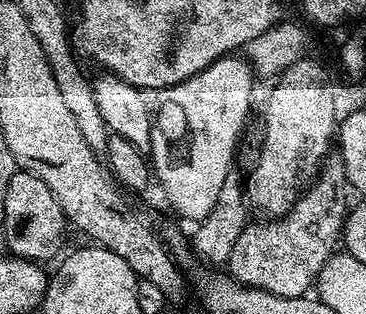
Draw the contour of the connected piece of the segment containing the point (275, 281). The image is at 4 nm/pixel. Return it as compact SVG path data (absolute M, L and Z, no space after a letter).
M339 155L329 156L314 187L309 188L301 196L292 210L288 212L287 217L256 219L245 225L242 235L238 235L238 243L234 243L234 251L231 252L226 266L227 272L240 284L249 285L252 289L261 289L270 295L305 296L311 290L308 288L311 285L313 288L317 284L317 277L322 271L323 265L337 252L338 246L341 244L344 218L348 216L350 208L348 193L350 194L350 186L342 159Z

